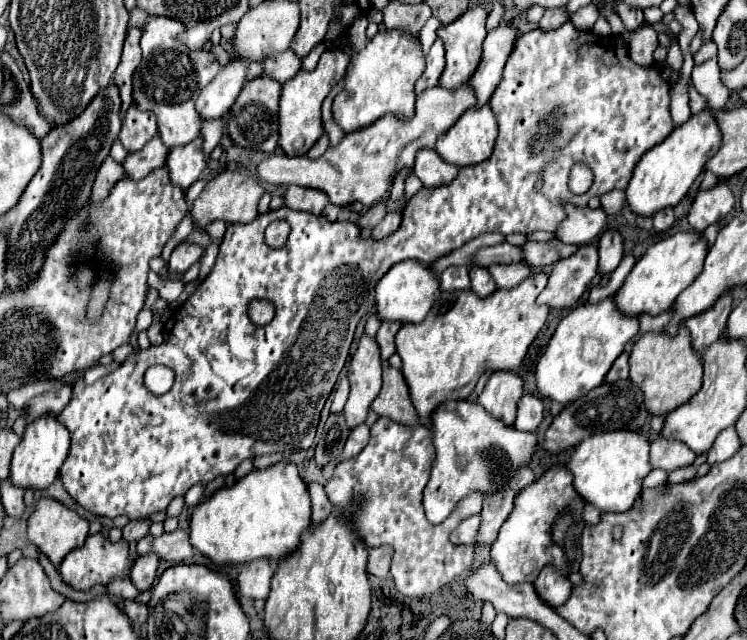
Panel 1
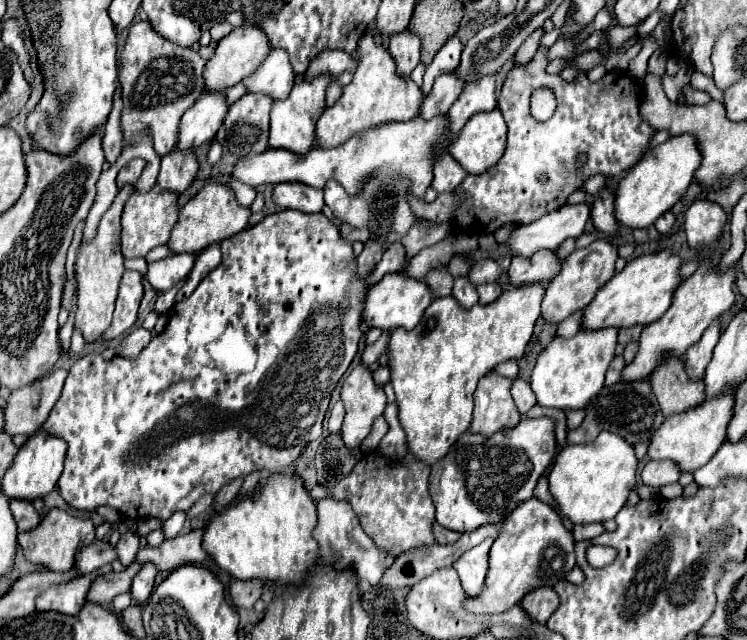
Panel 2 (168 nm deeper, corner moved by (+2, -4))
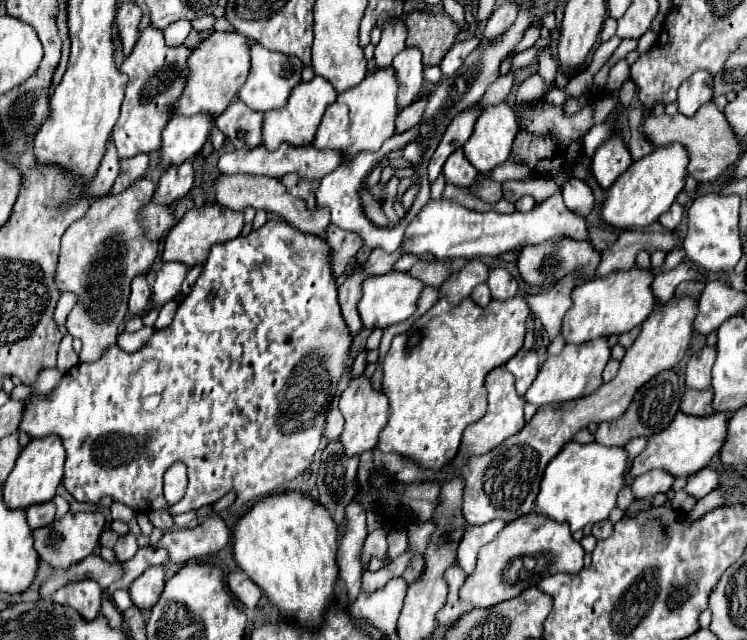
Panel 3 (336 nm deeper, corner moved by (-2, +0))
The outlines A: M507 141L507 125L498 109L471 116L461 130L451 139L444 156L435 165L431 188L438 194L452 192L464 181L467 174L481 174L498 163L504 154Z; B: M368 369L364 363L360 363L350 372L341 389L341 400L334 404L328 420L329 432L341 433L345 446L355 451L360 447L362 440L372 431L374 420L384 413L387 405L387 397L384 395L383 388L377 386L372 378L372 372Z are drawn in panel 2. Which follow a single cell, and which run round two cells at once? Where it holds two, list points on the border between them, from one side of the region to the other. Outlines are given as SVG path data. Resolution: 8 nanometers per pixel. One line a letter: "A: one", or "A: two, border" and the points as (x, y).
A: two, border (446, 152), (456, 162), (467, 173)
B: two, border (341, 398), (344, 414), (339, 432)

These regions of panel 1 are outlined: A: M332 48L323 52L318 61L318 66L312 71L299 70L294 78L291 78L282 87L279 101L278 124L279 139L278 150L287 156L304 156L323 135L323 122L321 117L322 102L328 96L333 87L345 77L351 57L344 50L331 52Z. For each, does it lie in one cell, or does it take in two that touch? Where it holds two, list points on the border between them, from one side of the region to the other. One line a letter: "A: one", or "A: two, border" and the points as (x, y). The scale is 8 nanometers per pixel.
A: one

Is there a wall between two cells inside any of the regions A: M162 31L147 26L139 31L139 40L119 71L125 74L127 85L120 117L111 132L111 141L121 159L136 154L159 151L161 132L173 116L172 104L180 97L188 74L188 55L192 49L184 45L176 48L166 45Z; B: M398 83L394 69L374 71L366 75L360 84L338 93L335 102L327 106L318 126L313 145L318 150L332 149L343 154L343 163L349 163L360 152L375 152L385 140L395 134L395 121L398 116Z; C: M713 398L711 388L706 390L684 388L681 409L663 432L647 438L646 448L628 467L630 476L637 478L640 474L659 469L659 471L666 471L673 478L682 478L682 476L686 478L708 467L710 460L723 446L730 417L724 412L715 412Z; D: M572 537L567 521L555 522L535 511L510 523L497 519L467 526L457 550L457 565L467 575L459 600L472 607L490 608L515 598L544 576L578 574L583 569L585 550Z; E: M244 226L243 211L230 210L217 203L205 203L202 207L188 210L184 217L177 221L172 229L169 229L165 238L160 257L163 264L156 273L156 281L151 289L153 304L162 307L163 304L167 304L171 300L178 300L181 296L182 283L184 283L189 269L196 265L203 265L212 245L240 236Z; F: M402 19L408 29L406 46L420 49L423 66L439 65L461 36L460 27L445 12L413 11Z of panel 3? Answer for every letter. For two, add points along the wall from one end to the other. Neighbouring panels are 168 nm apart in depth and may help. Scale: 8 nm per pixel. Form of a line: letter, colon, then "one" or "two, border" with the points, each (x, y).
A: one
B: one
C: two, border (680, 411), (698, 416), (715, 413)
D: two, border (507, 523), (478, 551), (475, 567), (467, 575)
E: two, border (163, 262), (180, 261), (188, 269)
F: one

